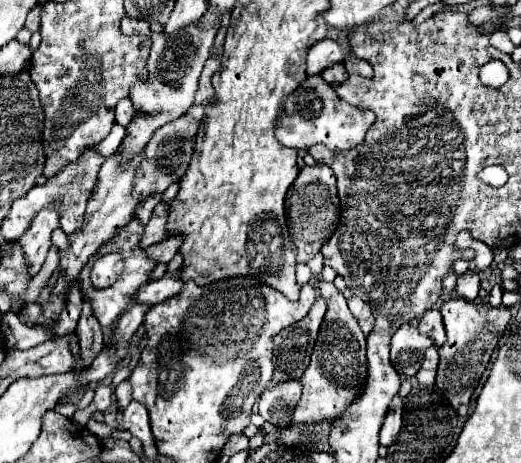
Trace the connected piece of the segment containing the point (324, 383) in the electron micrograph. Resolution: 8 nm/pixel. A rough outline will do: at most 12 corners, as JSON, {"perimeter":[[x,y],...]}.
{"perimeter":[[334,284],[290,426],[334,422],[368,380],[366,336]]}

